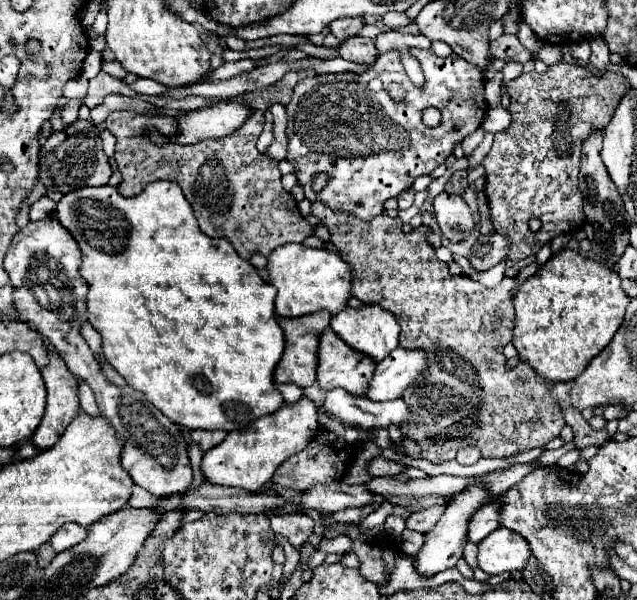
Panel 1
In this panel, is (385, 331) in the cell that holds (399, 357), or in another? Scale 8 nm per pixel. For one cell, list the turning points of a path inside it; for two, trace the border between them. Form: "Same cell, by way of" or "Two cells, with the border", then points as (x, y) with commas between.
Two cells, with the border (377, 363), (380, 363), (399, 345)

